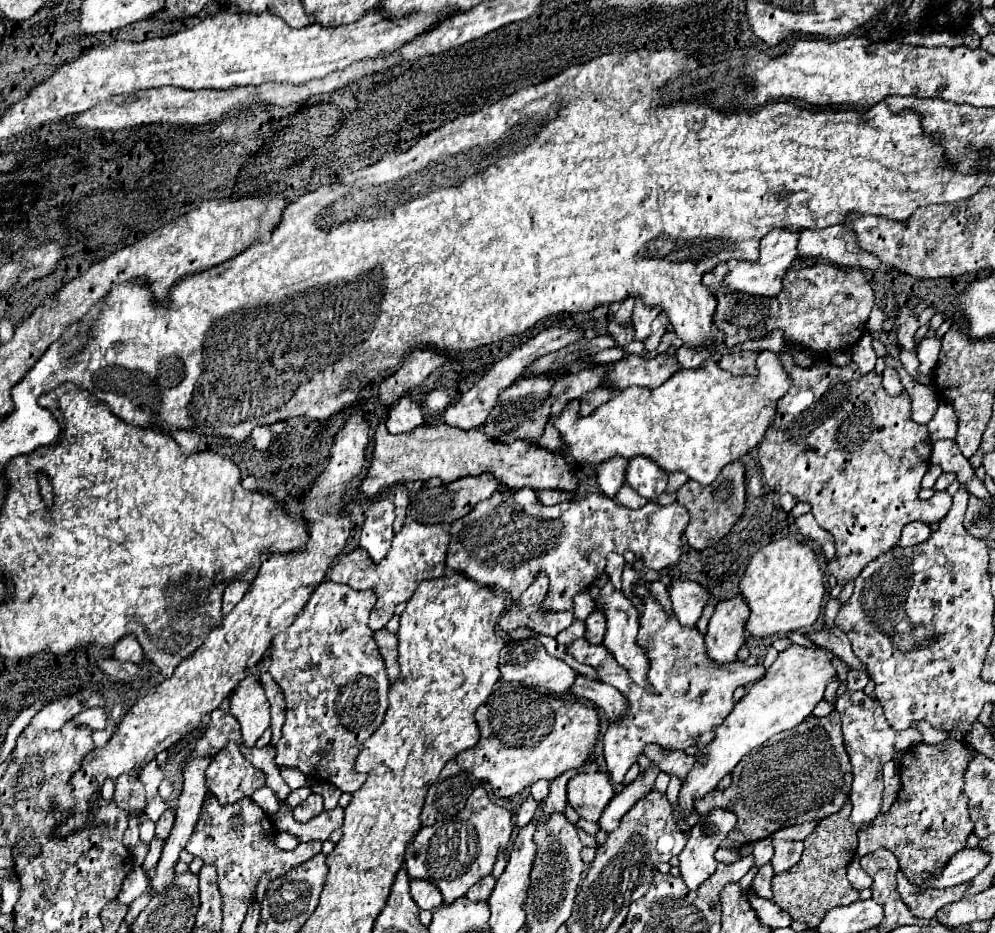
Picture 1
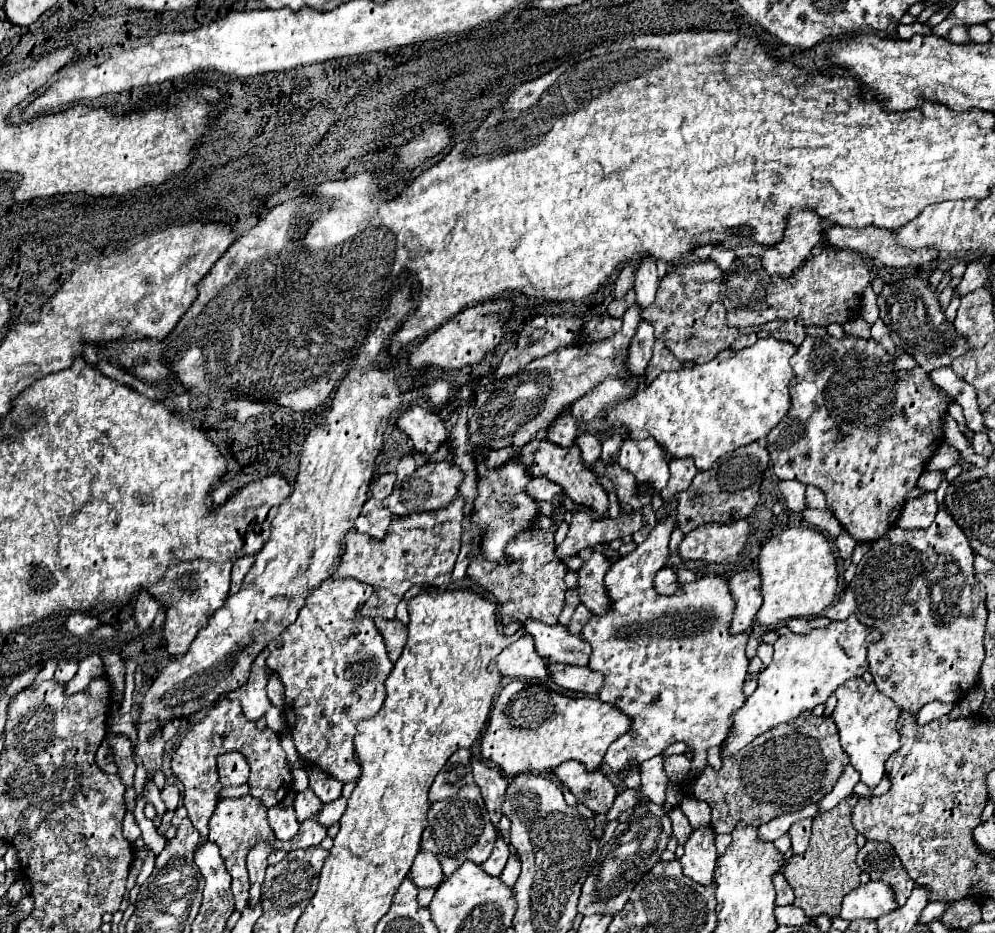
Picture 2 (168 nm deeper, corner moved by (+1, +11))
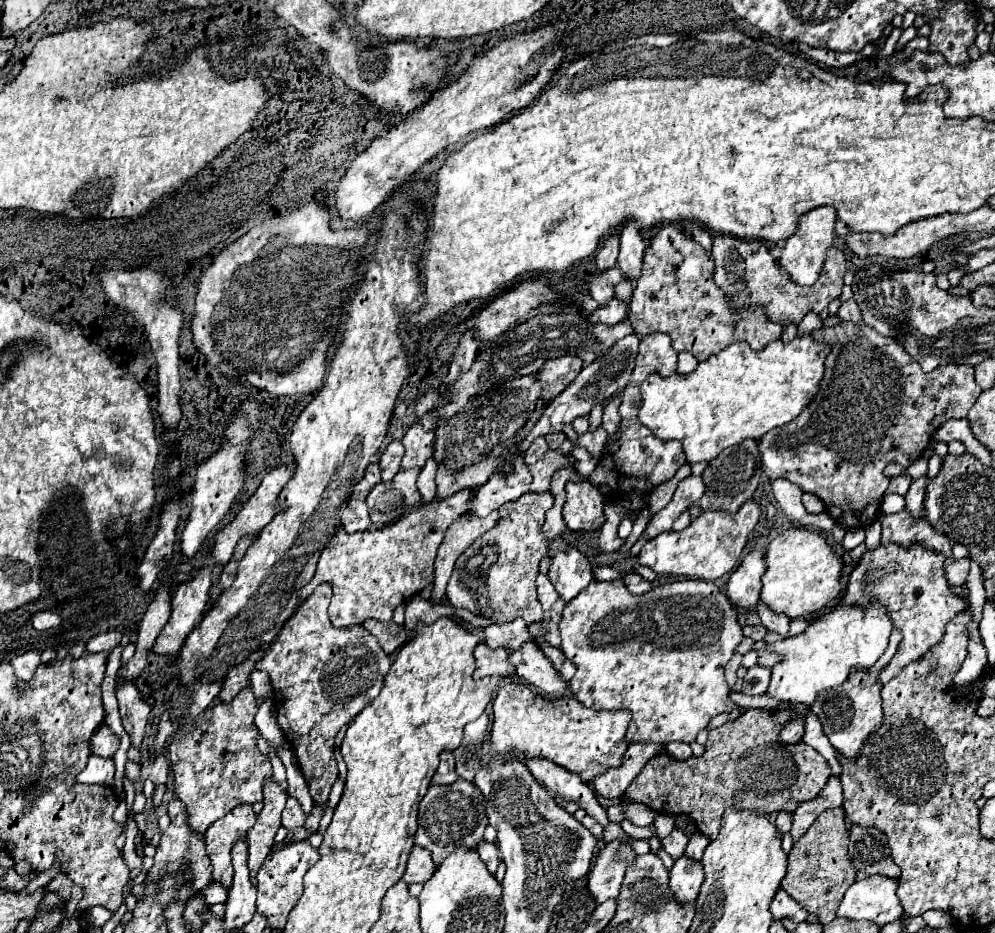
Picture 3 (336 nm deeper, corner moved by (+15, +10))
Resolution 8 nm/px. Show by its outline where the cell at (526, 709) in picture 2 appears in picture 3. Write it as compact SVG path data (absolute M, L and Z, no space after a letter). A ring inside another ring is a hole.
M508 682L500 686L494 700L494 728L490 742L492 750L502 756L542 756L568 772L578 774L584 782L590 782L608 768L618 768L622 764L628 748L628 724L628 710L592 710L572 696L540 698L540 694L526 684Z

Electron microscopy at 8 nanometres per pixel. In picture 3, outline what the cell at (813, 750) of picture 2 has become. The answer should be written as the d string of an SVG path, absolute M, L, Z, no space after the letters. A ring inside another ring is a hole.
M746 710L740 718L726 722L720 728L710 730L706 742L706 752L696 758L688 758L684 762L674 760L666 752L656 754L646 768L640 772L640 776L628 786L626 798L638 804L644 804L660 814L688 814L690 820L696 824L698 832L702 832L706 838L714 840L718 836L720 818L726 808L746 808L758 814L776 814L780 810L796 810L800 802L806 802L810 798L816 798L816 794L824 788L826 780L830 778L832 770L816 750L810 746L784 746L778 740L778 730L782 730L784 722L788 722L788 710L778 712L758 712L758 710Z

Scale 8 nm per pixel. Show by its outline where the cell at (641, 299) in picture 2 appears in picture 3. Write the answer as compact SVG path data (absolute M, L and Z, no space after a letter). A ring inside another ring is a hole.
M628 222L620 232L620 254L618 254L618 266L624 276L628 276L632 282L640 276L642 268L642 256L646 250L644 236L636 222Z

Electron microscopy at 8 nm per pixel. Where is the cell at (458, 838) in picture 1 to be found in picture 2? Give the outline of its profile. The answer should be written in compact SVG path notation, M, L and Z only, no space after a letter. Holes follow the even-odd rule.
M472 783L460 789L456 797L446 801L436 801L430 805L428 825L422 833L420 847L424 851L432 851L442 865L444 877L450 877L464 861L474 861L476 865L482 865L490 857L494 841L496 841L496 829L494 825L490 825L490 817L484 809L478 785Z

